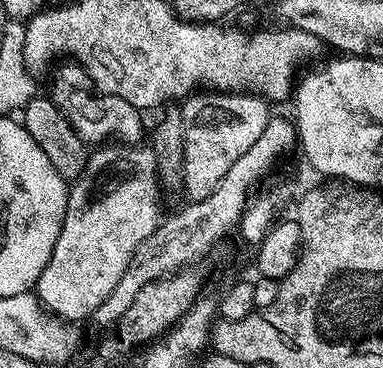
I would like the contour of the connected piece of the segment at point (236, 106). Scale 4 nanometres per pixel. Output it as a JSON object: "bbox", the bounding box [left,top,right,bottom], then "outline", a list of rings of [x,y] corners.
{"bbox":[180,90,272,201],"outline":[[[203,90],[186,96],[181,104],[184,125],[184,165],[180,187],[186,190],[186,199],[193,201],[208,197],[216,185],[232,169],[232,164],[252,149],[252,144],[264,133],[264,125],[272,117],[272,107],[260,95],[233,91]]]}

